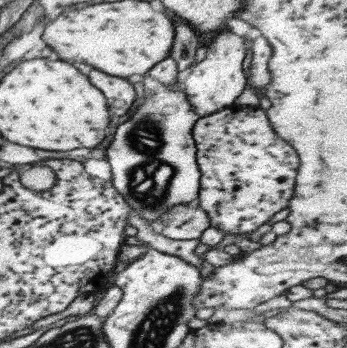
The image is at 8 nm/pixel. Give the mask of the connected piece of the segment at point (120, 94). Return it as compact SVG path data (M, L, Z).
M92 69L88 76L90 83L106 97L111 114L122 116L128 114L136 98L134 87L119 76L112 76L98 69Z

